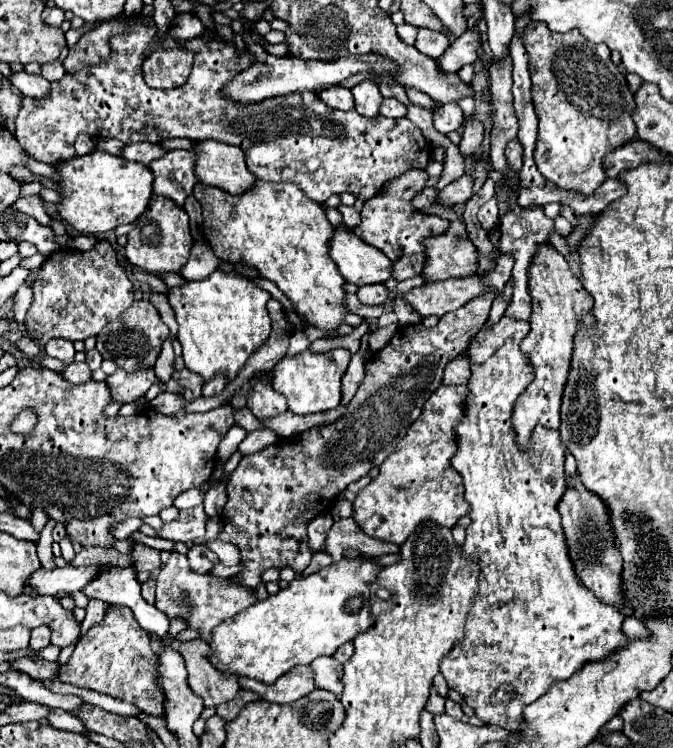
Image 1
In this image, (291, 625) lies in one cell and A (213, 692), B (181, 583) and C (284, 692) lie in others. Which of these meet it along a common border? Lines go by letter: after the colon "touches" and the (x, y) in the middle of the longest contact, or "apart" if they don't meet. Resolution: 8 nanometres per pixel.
A: touches (216, 667)
B: touches (227, 619)
C: touches (276, 679)

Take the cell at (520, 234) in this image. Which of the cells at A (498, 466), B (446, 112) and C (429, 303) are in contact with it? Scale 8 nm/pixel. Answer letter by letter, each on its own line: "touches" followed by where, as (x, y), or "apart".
A: touches (516, 317)
B: apart
C: touches (512, 260)

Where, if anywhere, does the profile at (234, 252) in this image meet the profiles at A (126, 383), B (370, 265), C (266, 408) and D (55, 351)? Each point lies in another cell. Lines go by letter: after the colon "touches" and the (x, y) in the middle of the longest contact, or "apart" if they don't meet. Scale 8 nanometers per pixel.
A: apart
B: touches (333, 259)
C: apart
D: apart

